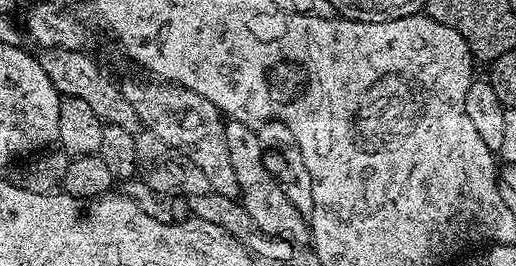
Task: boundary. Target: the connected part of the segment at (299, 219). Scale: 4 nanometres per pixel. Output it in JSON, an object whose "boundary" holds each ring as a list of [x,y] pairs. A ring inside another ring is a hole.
{"boundary":[[[229,120],[225,126],[225,137],[227,138],[227,154],[231,154],[231,170],[235,170],[237,179],[237,190],[241,205],[247,210],[249,220],[254,229],[265,236],[274,236],[277,240],[286,240],[289,246],[305,246],[311,240],[311,228],[306,217],[291,206],[291,200],[287,198],[281,189],[278,177],[272,176],[265,169],[265,160],[261,157],[263,147],[256,131],[250,125]]]}

